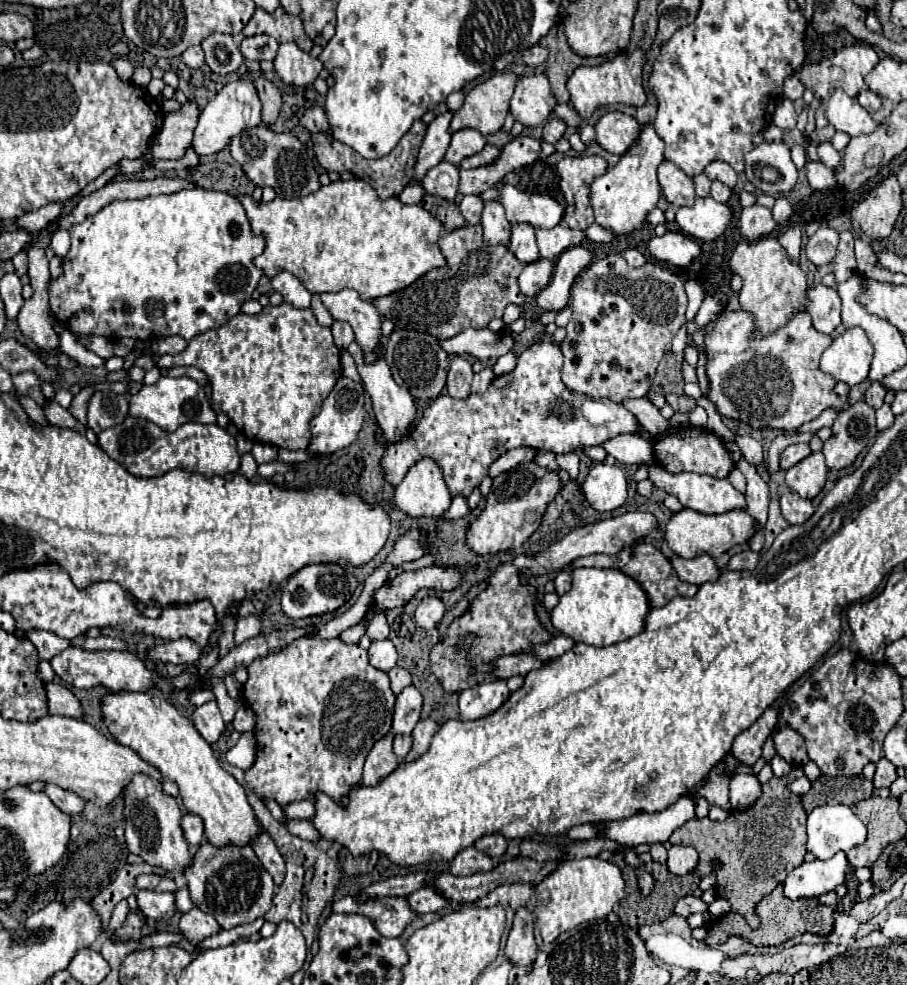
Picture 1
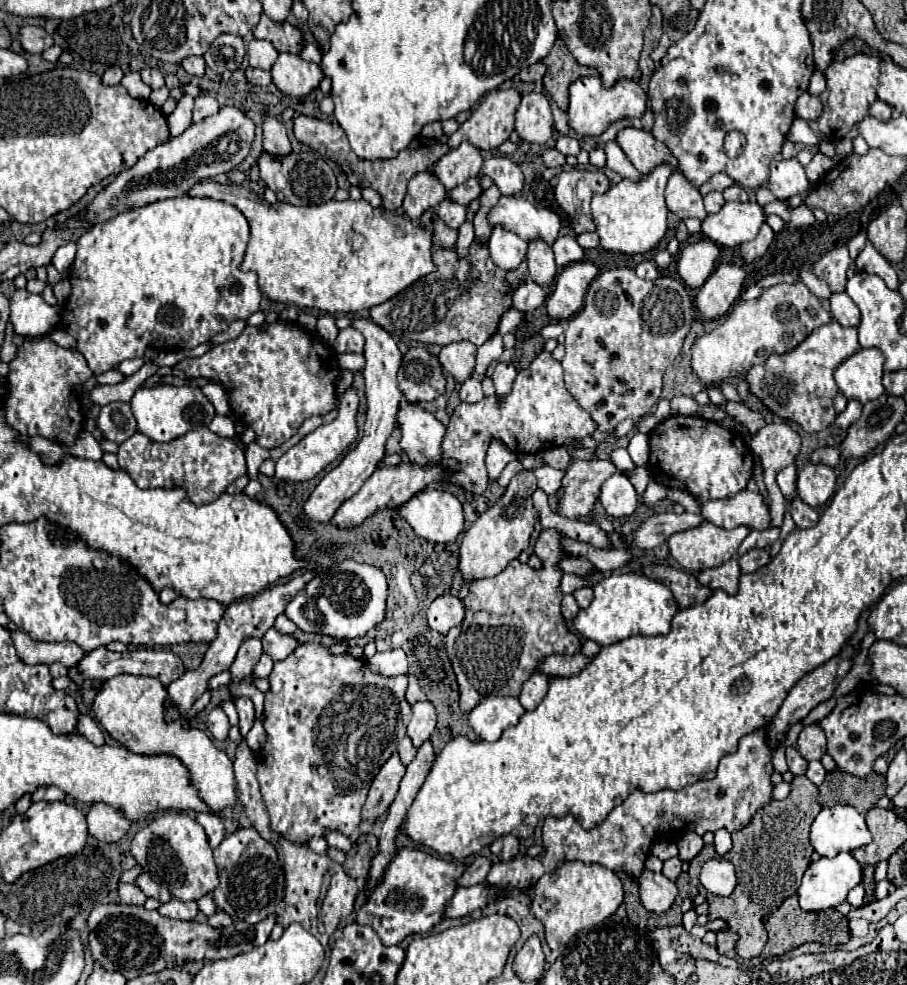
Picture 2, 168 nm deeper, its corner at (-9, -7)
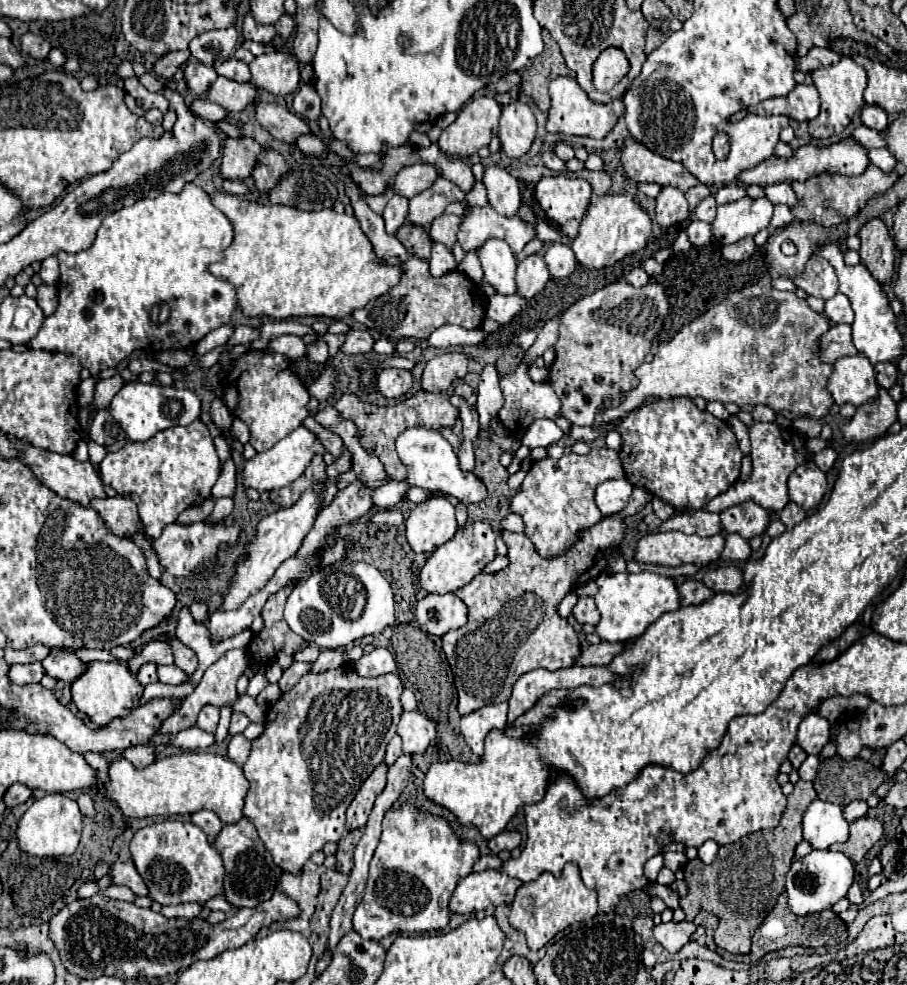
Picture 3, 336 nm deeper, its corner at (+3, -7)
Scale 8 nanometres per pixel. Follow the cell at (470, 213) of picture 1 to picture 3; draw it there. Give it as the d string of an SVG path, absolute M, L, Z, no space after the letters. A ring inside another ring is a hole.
M434 243L432 257L430 257L430 273L434 277L440 277L444 273L456 271L456 259L448 247L442 247L442 243Z

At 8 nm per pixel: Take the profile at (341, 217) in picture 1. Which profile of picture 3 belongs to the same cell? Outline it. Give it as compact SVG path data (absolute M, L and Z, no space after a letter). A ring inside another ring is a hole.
M212 193L212 205L218 207L234 227L234 241L224 251L224 261L212 263L208 269L216 277L228 279L238 291L238 305L244 315L268 315L274 319L288 317L330 317L344 319L354 309L380 297L402 279L402 265L388 265L374 255L372 243L366 239L354 215L336 213L334 209L298 211L288 205L256 203L230 193Z

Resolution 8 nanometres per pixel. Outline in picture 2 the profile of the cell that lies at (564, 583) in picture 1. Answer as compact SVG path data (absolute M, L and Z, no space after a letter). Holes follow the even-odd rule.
M582 587L582 589L578 589L578 591L574 593L574 597L576 597L578 605L580 605L582 609L586 609L586 607L590 605L590 601L594 599L594 591L592 591L590 587Z

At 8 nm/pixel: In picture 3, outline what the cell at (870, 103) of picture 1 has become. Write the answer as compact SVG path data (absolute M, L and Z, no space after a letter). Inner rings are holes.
M864 105L860 117L862 117L862 123L864 123L866 127L876 129L876 131L886 129L886 125L888 125L888 115L886 115L886 111L882 111L882 107Z

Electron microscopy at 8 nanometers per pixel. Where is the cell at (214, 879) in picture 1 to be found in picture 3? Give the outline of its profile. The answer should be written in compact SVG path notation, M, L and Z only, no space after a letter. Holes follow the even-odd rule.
M244 817L236 825L224 825L214 841L214 849L222 855L224 861L224 899L234 907L258 907L258 903L268 901L272 891L276 889L276 871L272 865L272 857L260 841L254 825Z

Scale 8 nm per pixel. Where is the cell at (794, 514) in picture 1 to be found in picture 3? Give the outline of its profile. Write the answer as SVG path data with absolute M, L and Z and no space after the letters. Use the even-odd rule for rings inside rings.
M788 503L782 511L780 511L780 521L786 525L786 529L792 529L796 523L800 523L806 517L806 511L802 507L798 507L796 503Z

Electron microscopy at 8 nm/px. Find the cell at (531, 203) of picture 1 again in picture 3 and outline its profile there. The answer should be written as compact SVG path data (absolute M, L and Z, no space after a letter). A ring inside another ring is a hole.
M490 205L470 207L462 221L462 237L458 235L458 243L464 251L472 251L478 249L488 237L504 239L514 253L520 253L524 245L536 237L536 227L518 215L498 215L498 211Z

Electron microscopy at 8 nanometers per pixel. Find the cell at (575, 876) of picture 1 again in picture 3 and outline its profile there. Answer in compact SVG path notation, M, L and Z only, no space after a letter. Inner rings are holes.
M570 863L570 865L566 865L564 875L560 879L556 879L550 873L542 873L536 881L522 885L516 891L516 897L512 903L512 913L510 913L510 925L524 931L526 939L528 939L528 947L532 951L538 951L556 933L560 933L562 929L566 929L572 923L592 919L596 915L596 911L598 911L596 891L588 889L582 883L580 869L574 867L574 863Z

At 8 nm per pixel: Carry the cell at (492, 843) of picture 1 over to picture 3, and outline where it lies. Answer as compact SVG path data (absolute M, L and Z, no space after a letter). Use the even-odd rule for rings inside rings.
M502 831L500 835L488 841L488 849L492 851L492 855L498 855L500 851L512 851L518 845L520 845L520 833L516 831Z

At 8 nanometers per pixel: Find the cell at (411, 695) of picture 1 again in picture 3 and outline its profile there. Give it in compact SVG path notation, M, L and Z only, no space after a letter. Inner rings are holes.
M404 711L398 721L396 733L404 741L404 753L410 753L410 755L424 753L426 747L436 737L434 721L422 715L420 711Z

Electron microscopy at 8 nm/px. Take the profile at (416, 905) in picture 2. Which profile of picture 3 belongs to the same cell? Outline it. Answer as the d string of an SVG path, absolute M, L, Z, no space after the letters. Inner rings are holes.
M412 805L384 815L382 837L370 863L370 877L362 903L354 913L354 931L364 939L380 941L390 933L426 933L448 925L448 899L458 881L472 873L480 851L474 843L462 843L450 831L446 819L418 813Z

